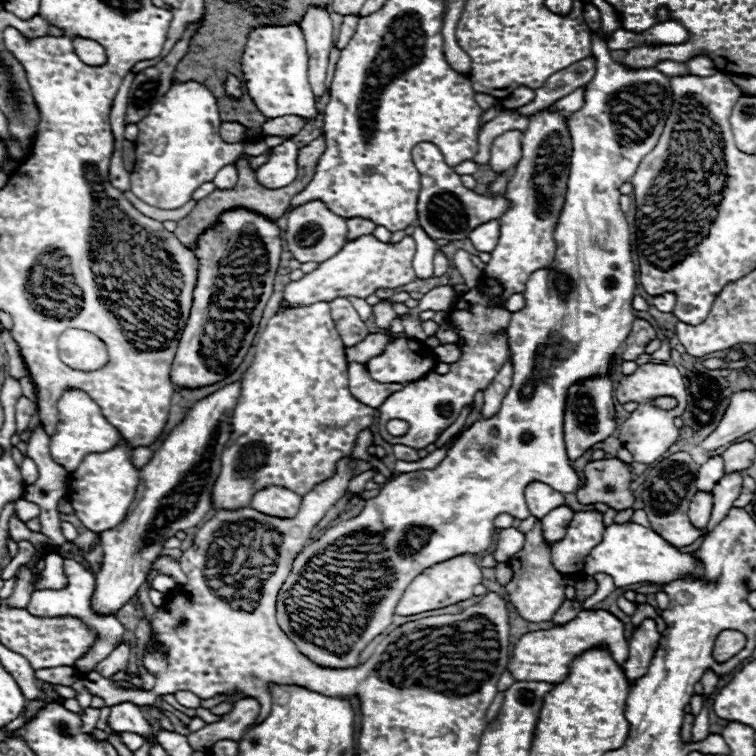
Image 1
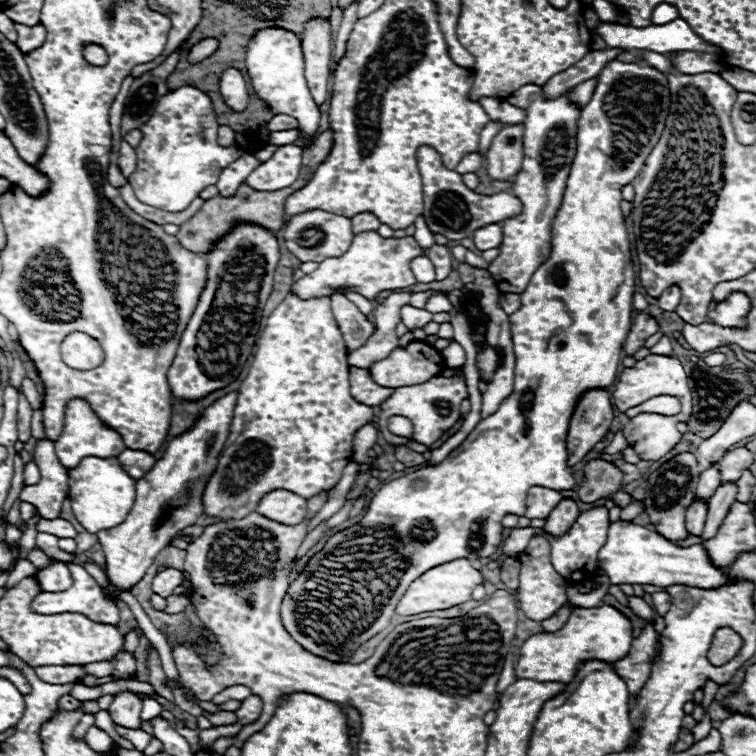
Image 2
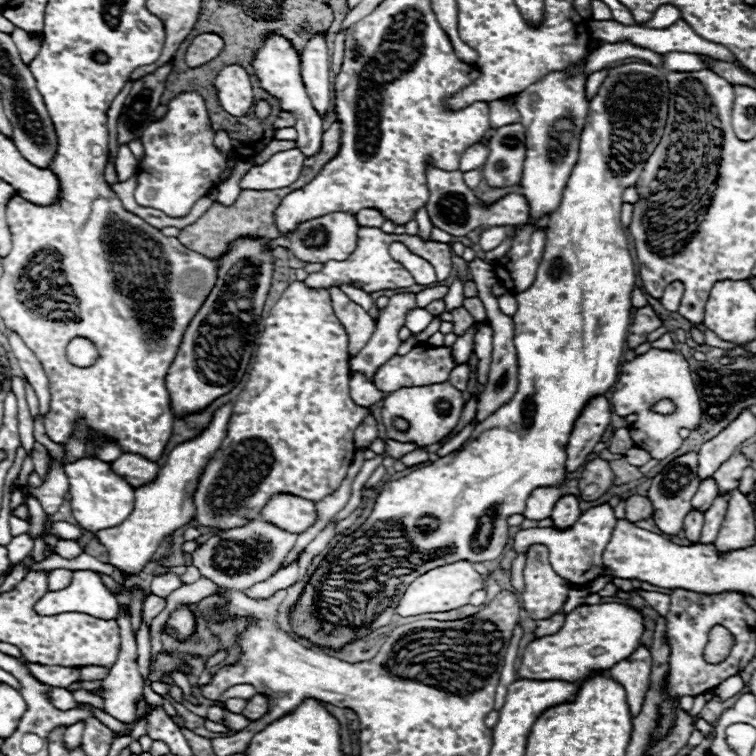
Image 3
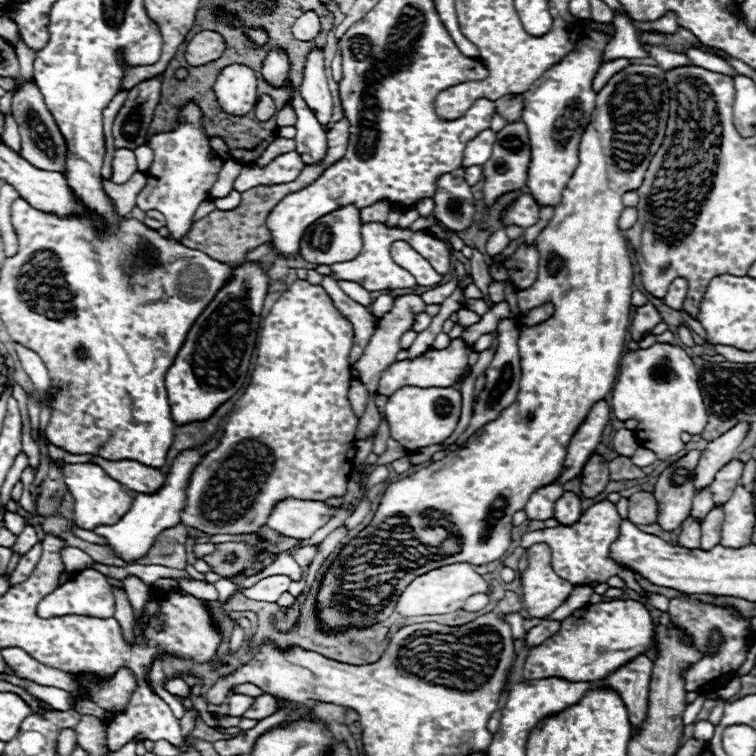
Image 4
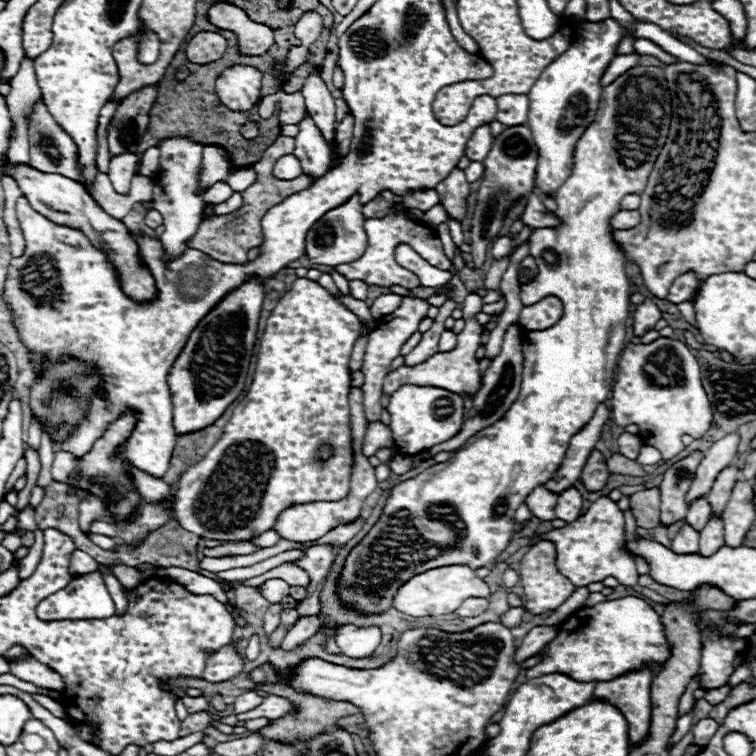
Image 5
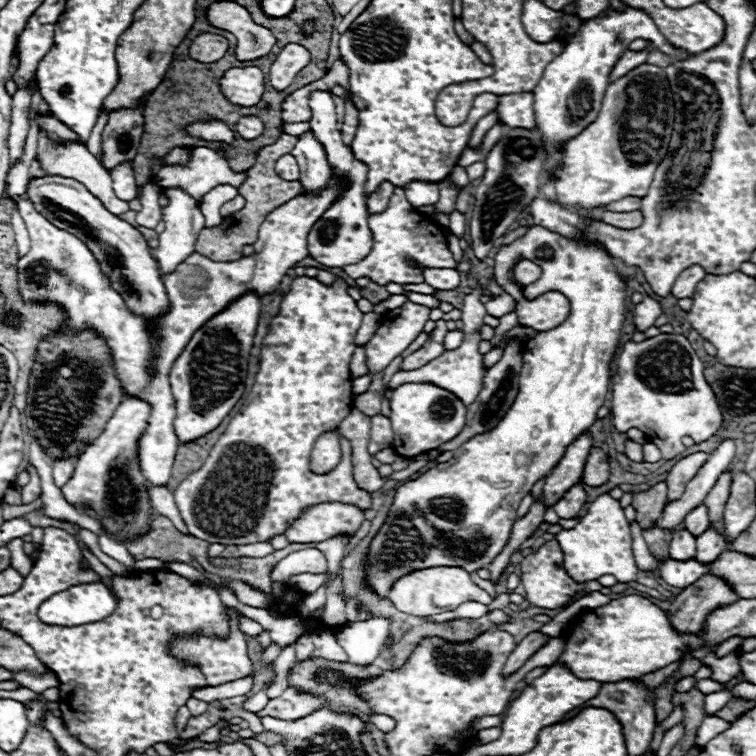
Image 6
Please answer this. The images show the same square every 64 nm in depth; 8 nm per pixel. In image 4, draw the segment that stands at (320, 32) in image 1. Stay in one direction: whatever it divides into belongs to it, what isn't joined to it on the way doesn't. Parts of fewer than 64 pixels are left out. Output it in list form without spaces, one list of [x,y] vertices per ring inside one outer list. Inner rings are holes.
[[[310,52],[306,58],[306,68],[304,68],[304,82],[300,86],[300,94],[308,108],[316,114],[320,124],[328,130],[328,122],[332,118],[332,96],[328,90],[326,74],[324,74],[324,56],[320,52]]]

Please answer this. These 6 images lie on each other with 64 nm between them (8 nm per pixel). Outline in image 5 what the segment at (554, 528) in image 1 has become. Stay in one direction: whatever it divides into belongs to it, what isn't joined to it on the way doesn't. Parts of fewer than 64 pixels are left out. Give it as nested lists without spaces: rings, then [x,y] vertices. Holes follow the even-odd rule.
[[[572,486],[564,494],[558,496],[556,518],[566,520],[566,522],[574,522],[576,518],[580,518],[580,512],[582,512],[582,494]]]

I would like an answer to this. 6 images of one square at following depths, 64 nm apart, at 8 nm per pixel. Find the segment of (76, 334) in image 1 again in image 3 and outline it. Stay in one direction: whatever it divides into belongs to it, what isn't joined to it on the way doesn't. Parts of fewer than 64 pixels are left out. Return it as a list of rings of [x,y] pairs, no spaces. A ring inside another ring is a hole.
[[[76,338],[68,344],[68,360],[76,366],[90,366],[92,362],[96,362],[96,348],[92,342],[88,342],[86,338]]]

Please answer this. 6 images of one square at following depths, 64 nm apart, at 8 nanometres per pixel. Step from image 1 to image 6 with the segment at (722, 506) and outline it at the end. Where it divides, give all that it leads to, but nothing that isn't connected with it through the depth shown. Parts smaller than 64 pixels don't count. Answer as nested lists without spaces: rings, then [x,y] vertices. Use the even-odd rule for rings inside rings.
[[[708,528],[696,540],[696,560],[710,564],[716,560],[716,556],[724,552],[724,548],[726,548],[726,540],[716,530]]]

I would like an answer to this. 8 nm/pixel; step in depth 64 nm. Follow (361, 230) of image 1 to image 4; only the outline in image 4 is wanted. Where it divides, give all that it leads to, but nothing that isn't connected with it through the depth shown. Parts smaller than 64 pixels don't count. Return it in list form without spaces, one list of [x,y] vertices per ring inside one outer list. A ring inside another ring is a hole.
[[[376,202],[374,206],[366,206],[360,210],[360,218],[362,222],[386,222],[388,214],[392,210],[392,204],[384,202]]]

